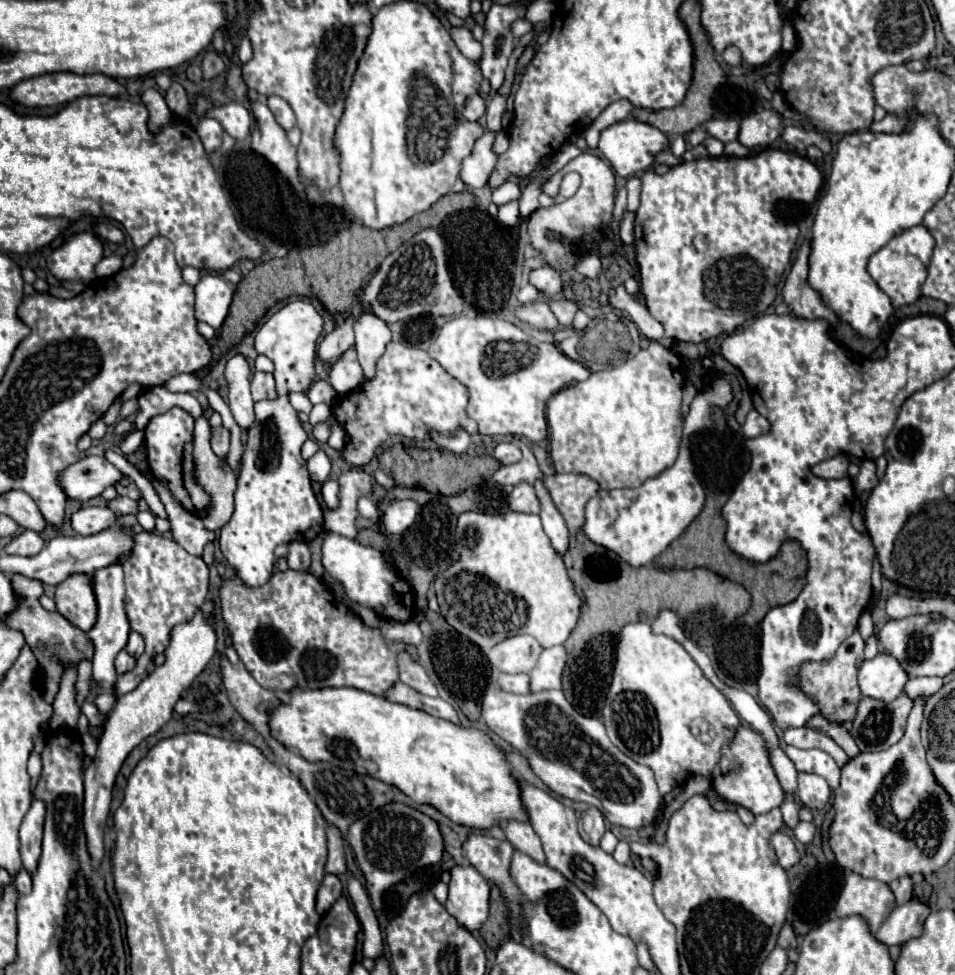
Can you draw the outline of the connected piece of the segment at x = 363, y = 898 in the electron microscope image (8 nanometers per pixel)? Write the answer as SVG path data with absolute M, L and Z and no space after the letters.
M352 875L348 879L348 895L350 895L352 903L354 903L356 915L358 915L360 923L362 923L362 931L364 931L362 953L364 953L364 957L374 959L376 955L384 953L384 941L382 941L380 929L378 929L378 921L376 921L376 915L374 915L374 909L370 907L368 893L364 891L364 887Z

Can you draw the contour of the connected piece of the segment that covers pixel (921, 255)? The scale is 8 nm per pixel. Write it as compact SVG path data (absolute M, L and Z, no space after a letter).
M924 225L904 229L900 235L892 237L880 251L876 251L868 261L868 273L876 285L890 297L894 307L910 305L920 297L920 287L926 279L926 269L932 257L934 237Z

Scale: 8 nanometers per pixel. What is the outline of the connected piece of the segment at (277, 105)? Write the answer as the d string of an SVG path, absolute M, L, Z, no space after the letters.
M270 95L270 97L268 97L268 107L270 107L270 111L276 115L276 121L278 121L286 131L290 131L290 129L296 125L294 111L292 111L290 103L284 101L282 97Z

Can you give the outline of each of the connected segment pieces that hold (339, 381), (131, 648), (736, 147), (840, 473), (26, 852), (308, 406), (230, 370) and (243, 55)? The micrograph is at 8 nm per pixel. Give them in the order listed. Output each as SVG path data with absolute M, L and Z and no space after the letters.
M348 349L330 369L330 385L338 391L338 395L346 395L356 391L362 385L362 367L356 359L356 351Z
M130 633L130 639L128 639L128 645L126 645L126 653L132 655L134 659L138 659L142 653L144 653L144 639L138 635L138 633Z
M730 141L730 143L724 145L724 153L728 157L746 157L750 151L746 147L742 147L738 141Z
M844 453L832 457L832 459L826 459L822 463L818 463L816 467L812 467L812 473L822 477L822 479L840 479L840 477L846 477L848 475L848 459Z
M36 799L26 813L22 827L20 827L20 855L24 867L34 873L38 859L40 859L40 845L42 845L42 827L44 827L44 813L46 805L44 801Z
M292 393L290 395L290 403L292 403L292 407L296 409L296 411L302 411L302 413L306 413L306 415L310 415L310 411L312 411L312 403L310 403L310 399L306 397L306 393Z
M234 355L226 361L224 377L228 381L228 405L242 429L248 429L254 419L254 399L250 395L250 367L244 355Z
M242 35L242 39L240 39L238 57L240 57L240 61L242 61L242 63L246 63L246 61L250 61L250 59L252 59L252 43L250 43L248 35Z

